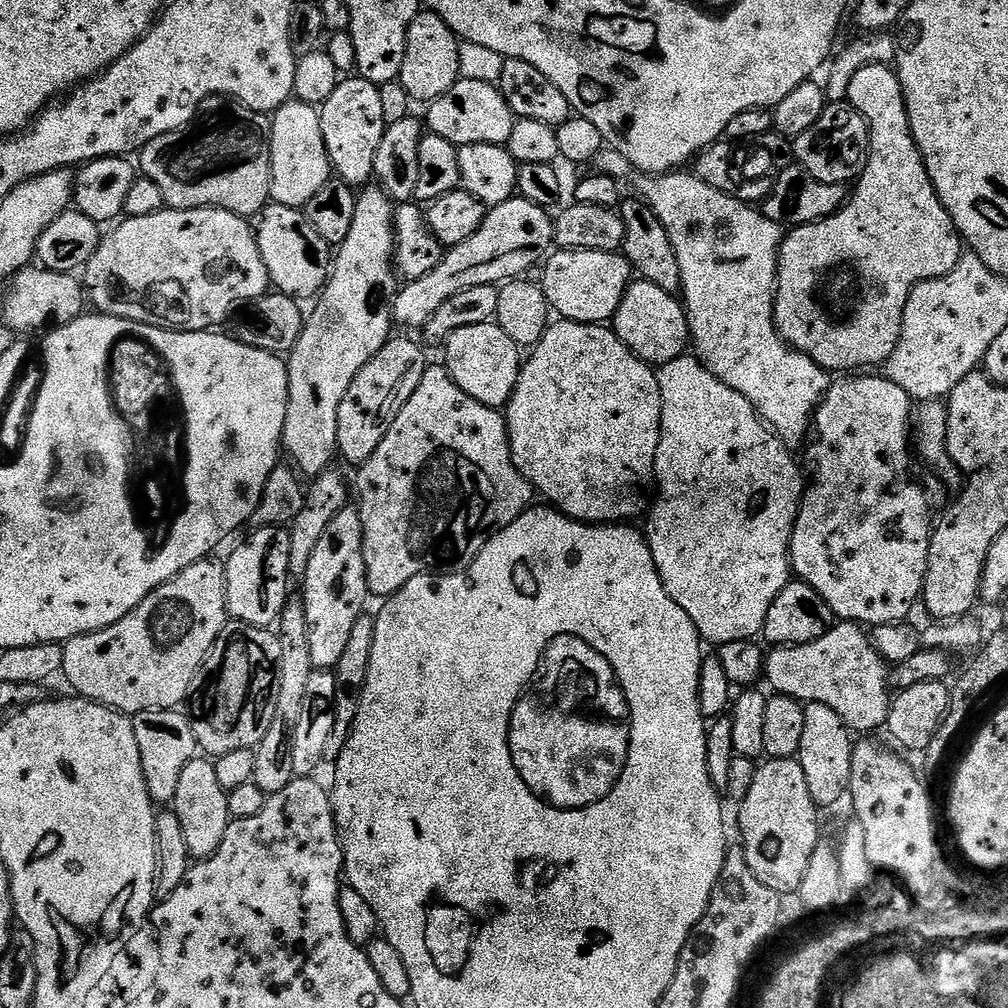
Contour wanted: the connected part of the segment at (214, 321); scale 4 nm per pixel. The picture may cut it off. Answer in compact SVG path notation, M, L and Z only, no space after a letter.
M165 207L163 212L158 214L148 214L146 218L121 219L115 225L116 229L112 233L105 235L101 239L98 250L90 258L90 262L83 269L82 284L86 289L86 296L89 301L96 303L95 311L105 316L117 316L123 320L133 320L139 324L149 324L155 328L166 328L174 332L207 332L219 329L220 324L228 320L228 315L235 308L240 308L243 304L251 305L269 291L270 281L266 262L262 262L262 254L258 250L258 242L253 225L245 217L218 210L217 208L191 208L190 210L180 210L179 208Z

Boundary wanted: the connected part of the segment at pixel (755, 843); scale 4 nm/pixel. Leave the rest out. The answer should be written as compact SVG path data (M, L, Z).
M768 758L763 763L757 767L754 783L750 785L746 798L739 801L738 804L738 808L740 808L740 836L744 839L742 841L744 857L750 870L754 870L754 878L758 878L758 882L770 886L770 890L781 894L787 894L787 892L796 894L799 893L802 886L806 868L810 865L811 855L822 843L819 816L821 813L818 811L818 805L814 802L814 798L810 798L810 786L806 786L806 774L802 774L799 759L774 760Z

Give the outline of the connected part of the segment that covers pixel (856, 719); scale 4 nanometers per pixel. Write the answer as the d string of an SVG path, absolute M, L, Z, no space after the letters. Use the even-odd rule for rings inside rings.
M836 622L833 623L832 629L827 632L822 638L818 638L814 642L809 644L793 644L791 646L776 646L773 647L767 653L764 662L764 676L766 677L766 684L768 684L773 689L773 693L789 696L795 700L801 701L804 704L821 704L822 706L830 706L830 710L834 710L834 714L838 714L838 718L842 718L842 722L847 726L848 731L853 734L859 734L859 732L864 732L860 734L872 734L875 728L883 729L888 722L888 712L892 708L893 697L890 695L890 685L889 685L889 665L881 658L876 652L876 648L872 645L869 633L865 631L861 625L853 624L851 622Z

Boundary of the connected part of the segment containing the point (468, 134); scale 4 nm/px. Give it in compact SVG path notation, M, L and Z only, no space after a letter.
M459 79L453 88L431 101L427 108L426 124L431 135L446 138L446 142L457 146L461 144L507 145L512 133L514 123L512 111L495 84Z

